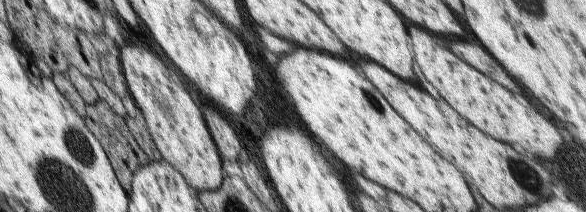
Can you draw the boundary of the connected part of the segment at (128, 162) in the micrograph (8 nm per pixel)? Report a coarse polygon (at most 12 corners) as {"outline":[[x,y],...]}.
{"outline":[[106,102],[86,106],[98,138],[128,194],[148,158]]}

